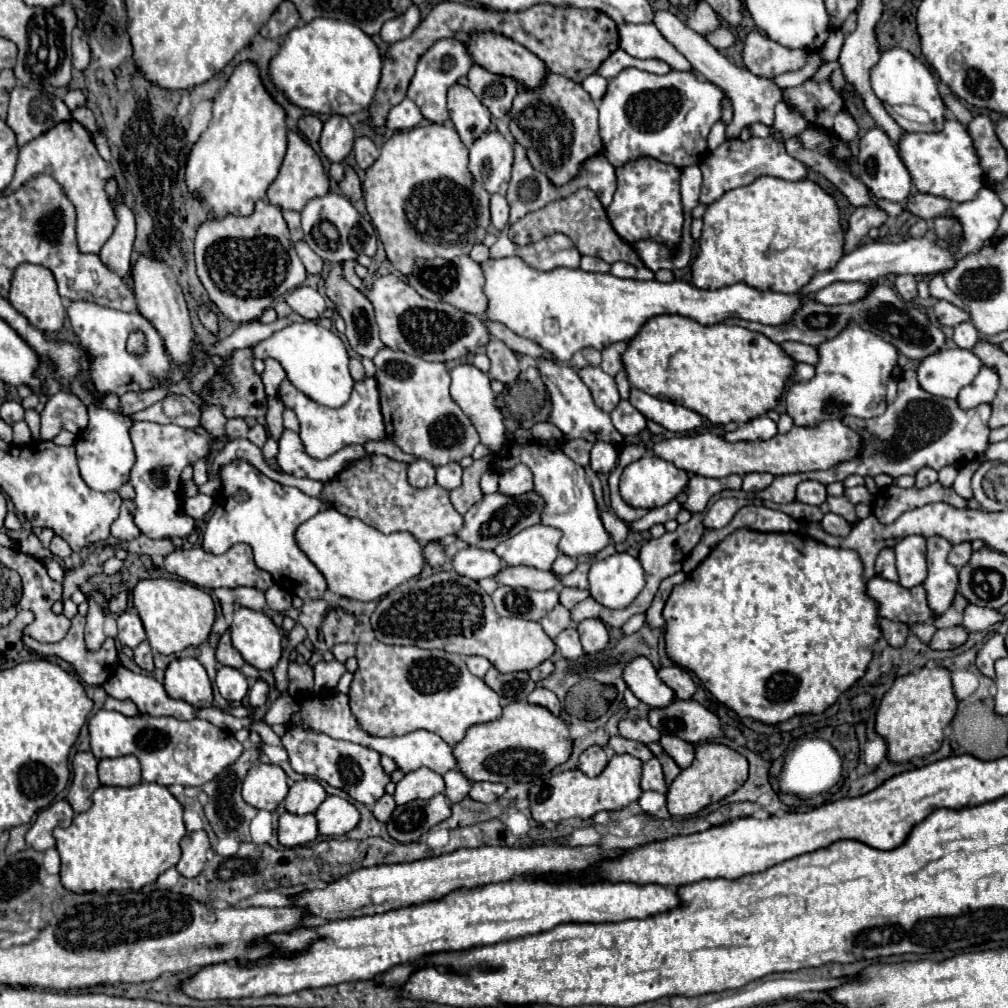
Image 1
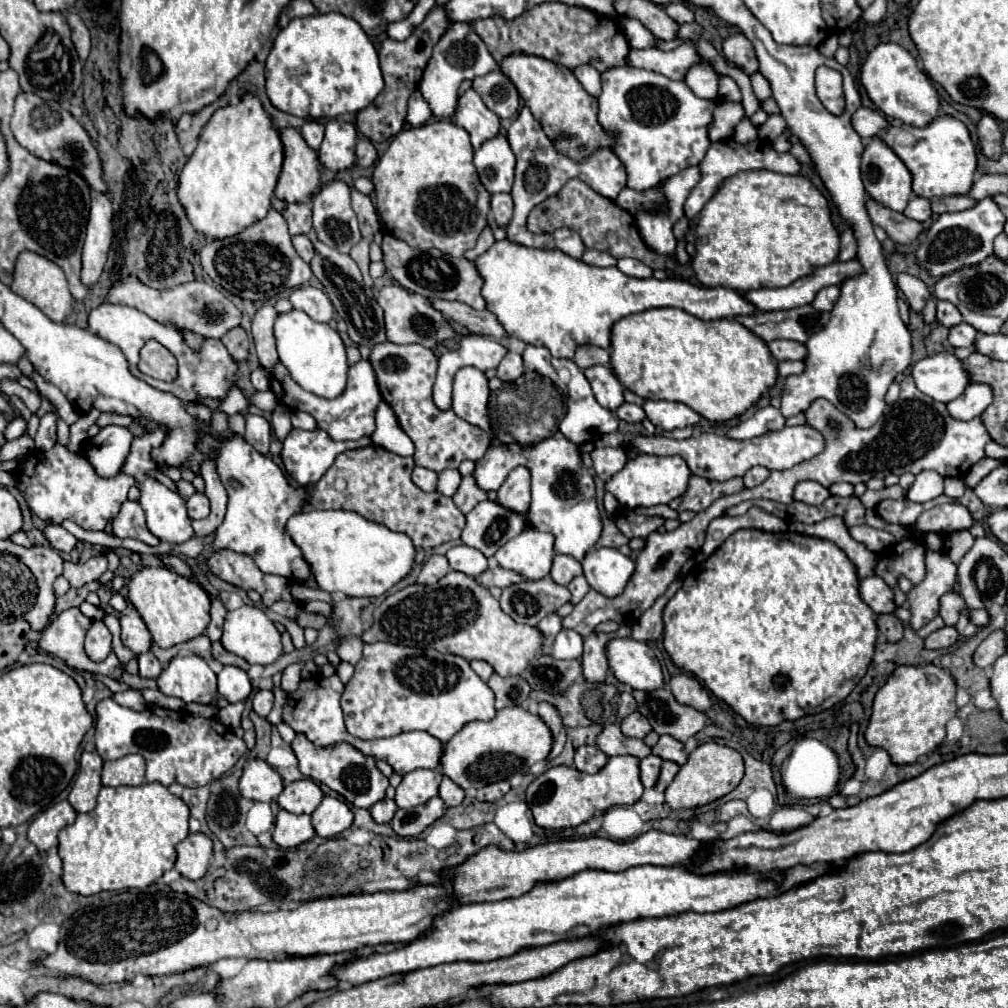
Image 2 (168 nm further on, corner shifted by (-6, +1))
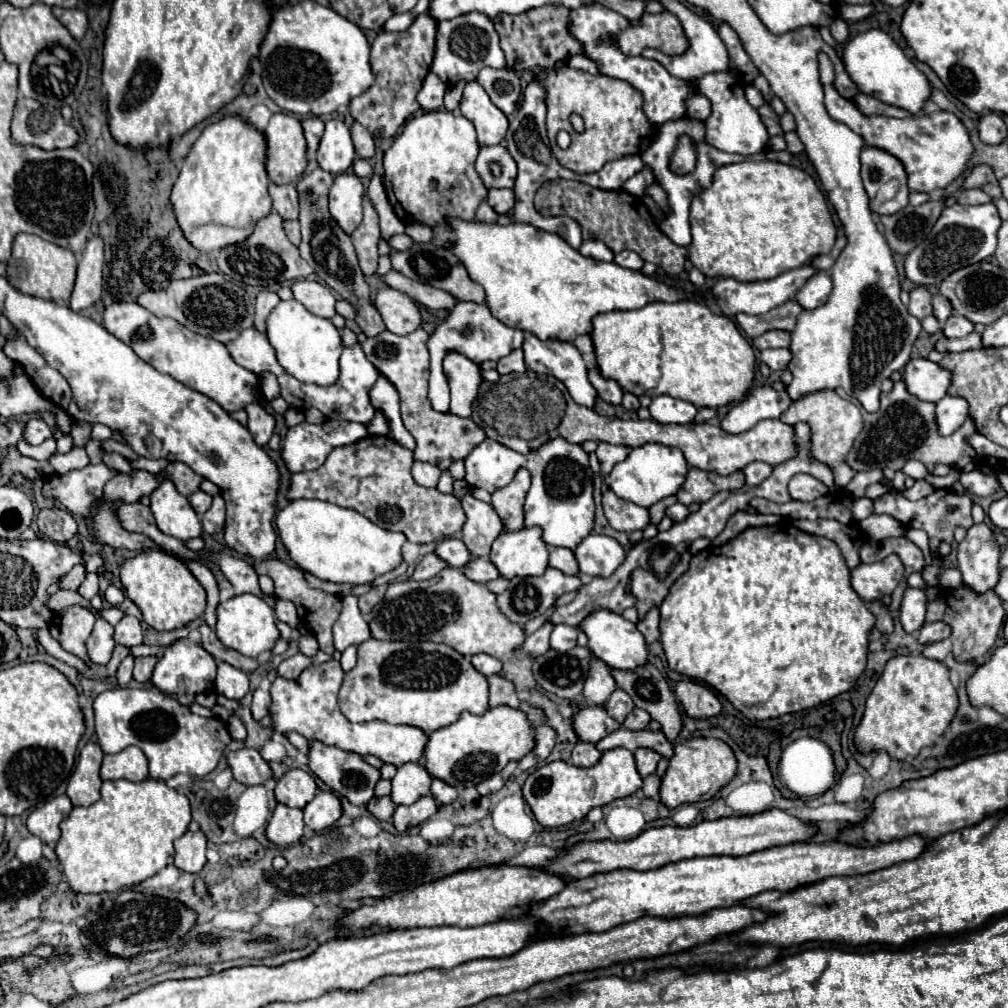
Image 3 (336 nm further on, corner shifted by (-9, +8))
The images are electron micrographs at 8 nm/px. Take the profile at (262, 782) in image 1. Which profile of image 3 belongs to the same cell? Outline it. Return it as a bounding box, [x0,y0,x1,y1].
[227,746,273,786]

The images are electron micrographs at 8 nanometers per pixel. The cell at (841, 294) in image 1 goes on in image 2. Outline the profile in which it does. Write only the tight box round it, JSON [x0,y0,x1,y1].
[812,285,838,311]

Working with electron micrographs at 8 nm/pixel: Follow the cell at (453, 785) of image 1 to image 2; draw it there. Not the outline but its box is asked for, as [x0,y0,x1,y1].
[438,777,464,807]

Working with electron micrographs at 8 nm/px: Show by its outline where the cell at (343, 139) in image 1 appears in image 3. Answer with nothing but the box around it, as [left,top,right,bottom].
[317,118,355,174]

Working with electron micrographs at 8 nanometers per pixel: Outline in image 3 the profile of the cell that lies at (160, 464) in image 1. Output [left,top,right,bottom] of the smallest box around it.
[151,482,201,540]

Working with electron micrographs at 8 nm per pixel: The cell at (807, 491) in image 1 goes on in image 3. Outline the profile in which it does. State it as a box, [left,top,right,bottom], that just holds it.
[789,474,829,502]

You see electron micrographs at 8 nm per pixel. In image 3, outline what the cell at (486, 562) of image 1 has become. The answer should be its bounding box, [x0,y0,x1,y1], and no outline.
[435,538,473,568]

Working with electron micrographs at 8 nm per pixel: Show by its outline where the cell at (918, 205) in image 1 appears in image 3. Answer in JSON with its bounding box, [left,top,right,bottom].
[957,190,991,204]

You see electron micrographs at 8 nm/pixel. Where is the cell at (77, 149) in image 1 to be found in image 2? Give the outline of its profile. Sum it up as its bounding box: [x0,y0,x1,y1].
[82,193,114,287]

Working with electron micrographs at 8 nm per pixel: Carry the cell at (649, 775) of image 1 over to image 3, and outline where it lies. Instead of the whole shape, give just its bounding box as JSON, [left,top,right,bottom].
[635,748,661,778]

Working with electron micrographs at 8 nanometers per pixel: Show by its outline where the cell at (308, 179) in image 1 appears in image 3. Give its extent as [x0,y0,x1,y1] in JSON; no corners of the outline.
[267,114,307,184]

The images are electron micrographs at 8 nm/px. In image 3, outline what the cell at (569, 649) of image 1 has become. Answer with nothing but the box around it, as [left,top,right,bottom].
[551,624,577,652]

